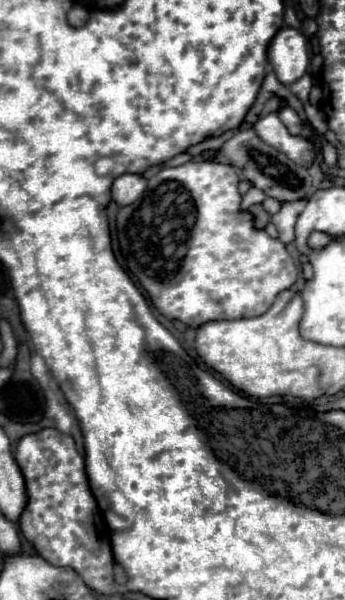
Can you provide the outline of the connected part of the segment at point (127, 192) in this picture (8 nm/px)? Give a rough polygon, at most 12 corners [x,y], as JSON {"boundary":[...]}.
{"boundary":[[120,175],[112,183],[112,199],[130,205],[142,197],[142,175]]}

